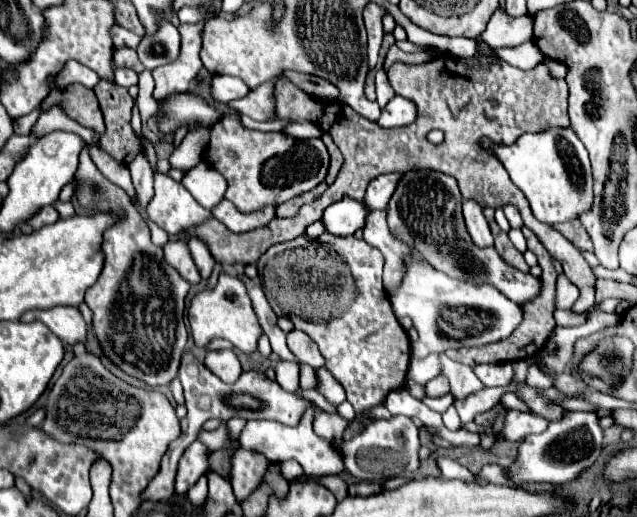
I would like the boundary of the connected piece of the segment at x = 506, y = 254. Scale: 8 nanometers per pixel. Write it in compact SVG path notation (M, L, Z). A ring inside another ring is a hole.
M487 206L487 208L485 208L485 218L489 220L491 232L493 232L493 236L495 236L495 248L497 248L497 252L499 252L501 258L505 258L505 262L511 264L513 268L517 268L517 270L521 270L521 272L529 272L529 264L525 262L523 254L511 244L511 240L507 238L507 234L497 226L493 214L495 214L495 208L489 208L489 206Z

